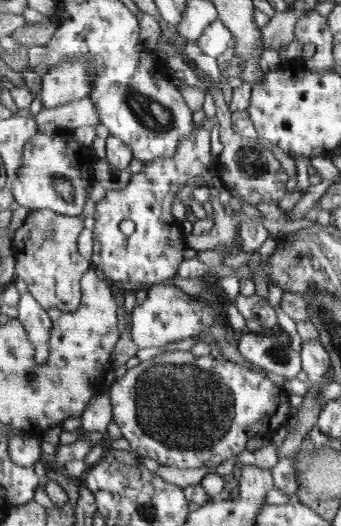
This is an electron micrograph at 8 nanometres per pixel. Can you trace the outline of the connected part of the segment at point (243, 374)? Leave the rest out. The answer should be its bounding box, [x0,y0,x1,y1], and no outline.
[107,351,292,469]

